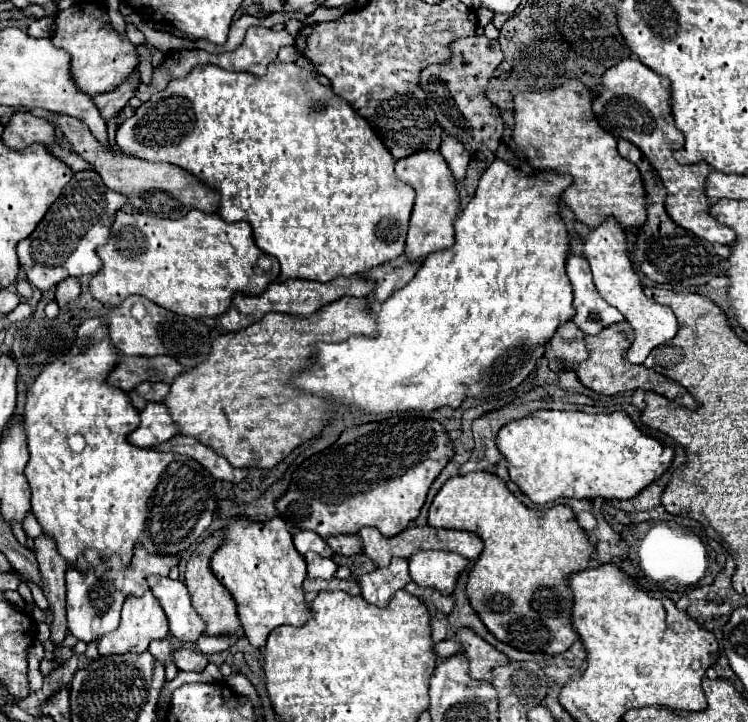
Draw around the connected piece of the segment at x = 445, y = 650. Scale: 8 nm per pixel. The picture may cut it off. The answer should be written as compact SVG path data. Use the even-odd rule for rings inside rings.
M443 639L443 641L439 641L439 643L435 645L435 653L437 653L441 659L447 659L447 657L459 653L459 651L461 651L461 643L455 641L455 639Z

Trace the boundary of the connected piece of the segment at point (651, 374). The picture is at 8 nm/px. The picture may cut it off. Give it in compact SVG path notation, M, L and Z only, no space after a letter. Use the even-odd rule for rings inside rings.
M623 321L623 323L615 323L615 325L609 325L605 331L593 335L593 337L587 337L587 351L589 351L589 359L587 363L581 363L581 367L577 367L577 375L579 375L579 381L593 389L595 393L601 393L601 395L615 395L619 391L635 391L635 389L645 389L645 391L655 391L659 395L665 395L667 399L671 401L677 401L679 405L687 407L687 409L697 409L697 401L693 399L693 395L679 383L667 379L665 375L659 375L657 371L653 369L647 369L645 365L633 365L629 361L625 361L625 351L631 347L633 343L633 327Z

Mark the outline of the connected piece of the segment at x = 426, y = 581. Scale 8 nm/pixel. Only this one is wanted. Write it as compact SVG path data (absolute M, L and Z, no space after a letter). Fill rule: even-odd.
M421 551L409 559L411 579L421 587L435 587L443 595L451 595L455 583L469 559L447 551Z

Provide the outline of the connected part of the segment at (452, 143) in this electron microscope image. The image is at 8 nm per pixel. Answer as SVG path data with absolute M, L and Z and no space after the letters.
M447 135L443 139L439 151L445 157L445 161L449 163L455 179L461 181L465 177L465 171L467 171L467 165L469 165L469 151L451 135Z

